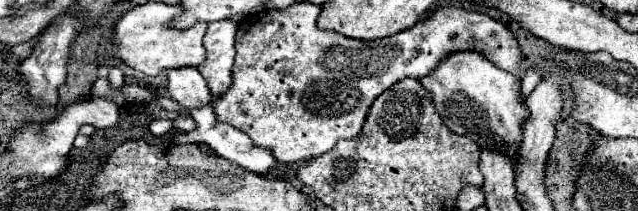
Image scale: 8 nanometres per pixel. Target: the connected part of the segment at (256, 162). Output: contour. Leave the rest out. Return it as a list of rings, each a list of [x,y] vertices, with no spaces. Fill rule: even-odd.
[[[158,97],[158,102],[162,107],[168,111],[175,111],[176,113],[184,112],[188,113],[194,121],[196,121],[196,129],[190,131],[190,133],[176,133],[172,137],[172,143],[174,145],[184,145],[184,143],[206,143],[214,149],[216,155],[228,159],[228,161],[234,161],[238,165],[242,165],[244,169],[250,169],[252,173],[266,173],[268,169],[272,169],[276,165],[274,161],[274,155],[268,151],[268,149],[258,149],[254,143],[250,143],[250,137],[246,137],[246,133],[240,133],[238,129],[226,125],[226,123],[220,123],[216,121],[216,115],[214,115],[214,109],[212,109],[212,103],[204,105],[204,107],[198,107],[198,109],[182,109],[179,104],[166,97]]]

